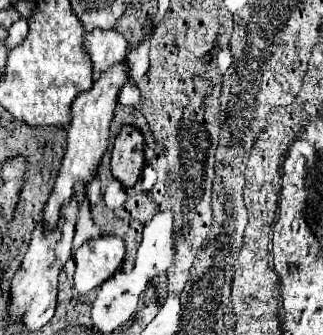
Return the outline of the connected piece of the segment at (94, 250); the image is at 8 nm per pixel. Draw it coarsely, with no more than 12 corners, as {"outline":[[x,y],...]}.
{"outline":[[98,237],[74,255],[74,289],[90,293],[120,269],[124,241]]}

